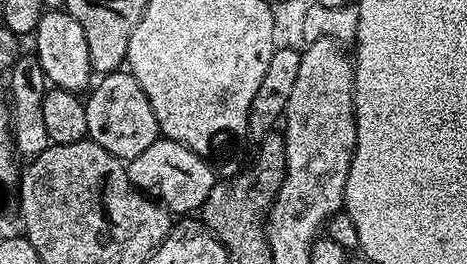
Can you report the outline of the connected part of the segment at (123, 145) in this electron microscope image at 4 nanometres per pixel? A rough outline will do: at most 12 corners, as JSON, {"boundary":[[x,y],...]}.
{"boundary":[[122,68],[84,103],[88,141],[122,160],[161,134],[151,100]]}

